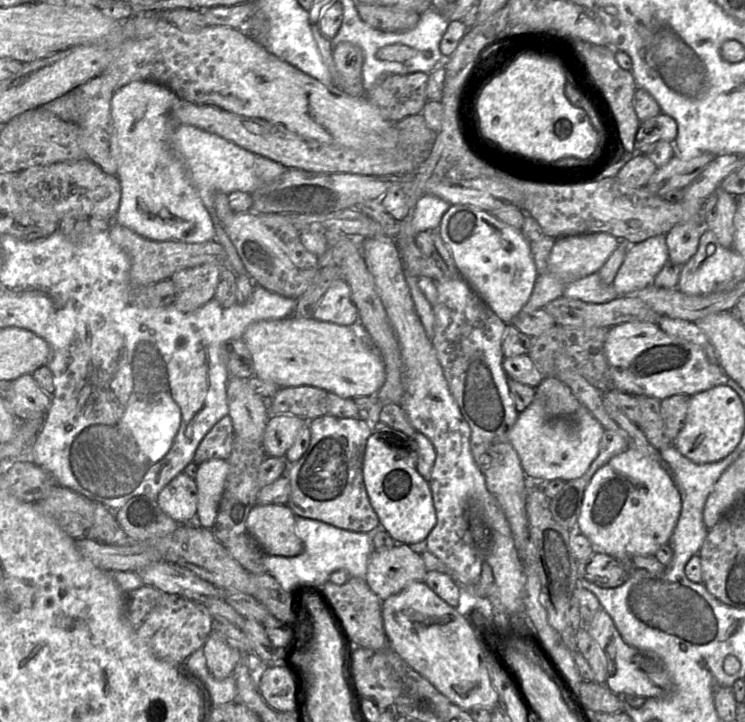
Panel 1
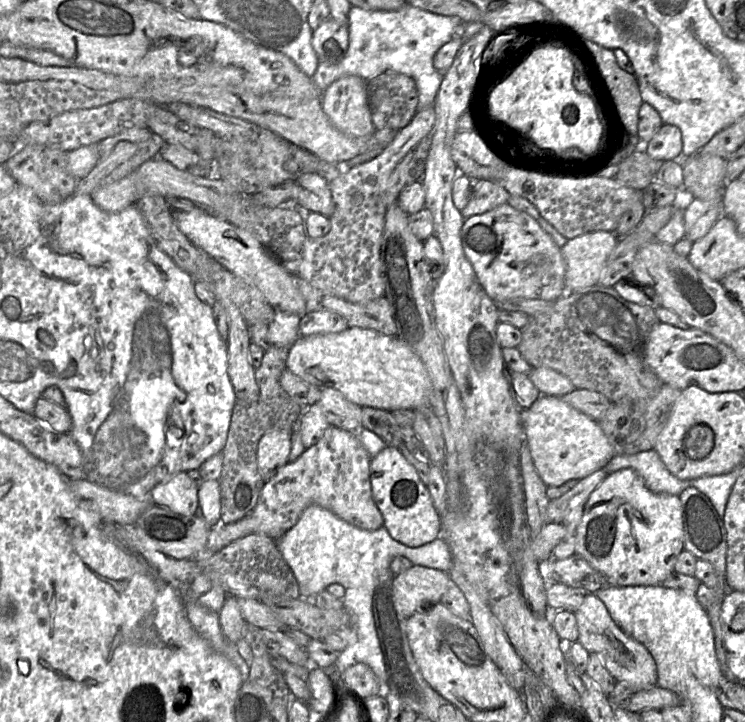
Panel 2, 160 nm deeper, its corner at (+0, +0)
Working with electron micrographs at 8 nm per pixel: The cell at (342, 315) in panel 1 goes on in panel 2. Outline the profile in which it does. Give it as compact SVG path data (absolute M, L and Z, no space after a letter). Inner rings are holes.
M317 309L302 315L299 332L302 337L307 337L316 334L340 333L348 327L347 321L338 313Z

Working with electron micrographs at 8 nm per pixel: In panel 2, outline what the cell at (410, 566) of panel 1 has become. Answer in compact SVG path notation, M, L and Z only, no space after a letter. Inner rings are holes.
M412 565L393 579L395 605L406 617L424 612L441 601L450 580L448 572Z

